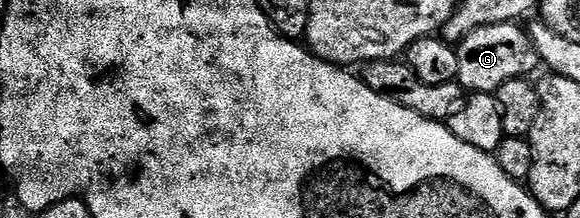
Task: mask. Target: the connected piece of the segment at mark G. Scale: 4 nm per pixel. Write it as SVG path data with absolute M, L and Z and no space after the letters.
M506 21L500 25L490 25L481 29L474 29L470 35L458 42L457 80L464 90L471 93L498 94L505 83L522 77L532 76L535 68L540 68L541 62L535 45L531 42L530 32L522 29L522 24Z

